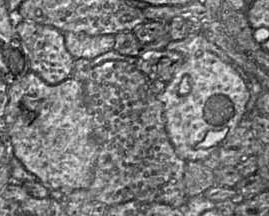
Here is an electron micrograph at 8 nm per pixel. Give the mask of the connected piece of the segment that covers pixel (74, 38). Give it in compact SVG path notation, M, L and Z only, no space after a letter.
M64 33L65 47L74 59L86 58L89 60L113 49L115 36L112 34L90 36Z

